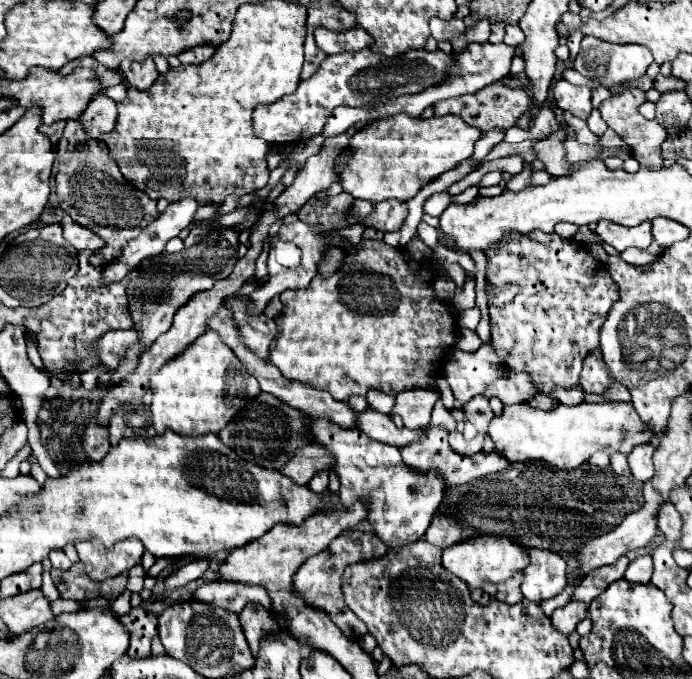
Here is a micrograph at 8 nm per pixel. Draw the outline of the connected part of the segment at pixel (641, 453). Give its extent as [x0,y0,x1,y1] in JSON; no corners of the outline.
[629,444,655,482]

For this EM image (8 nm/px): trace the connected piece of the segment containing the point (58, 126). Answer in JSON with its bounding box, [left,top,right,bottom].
[41,122,65,148]

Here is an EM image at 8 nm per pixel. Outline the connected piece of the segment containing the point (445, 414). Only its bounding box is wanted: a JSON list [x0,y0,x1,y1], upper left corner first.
[431,398,455,430]

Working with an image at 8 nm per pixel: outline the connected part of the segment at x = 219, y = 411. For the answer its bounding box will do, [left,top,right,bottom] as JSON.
[150,330,259,436]

